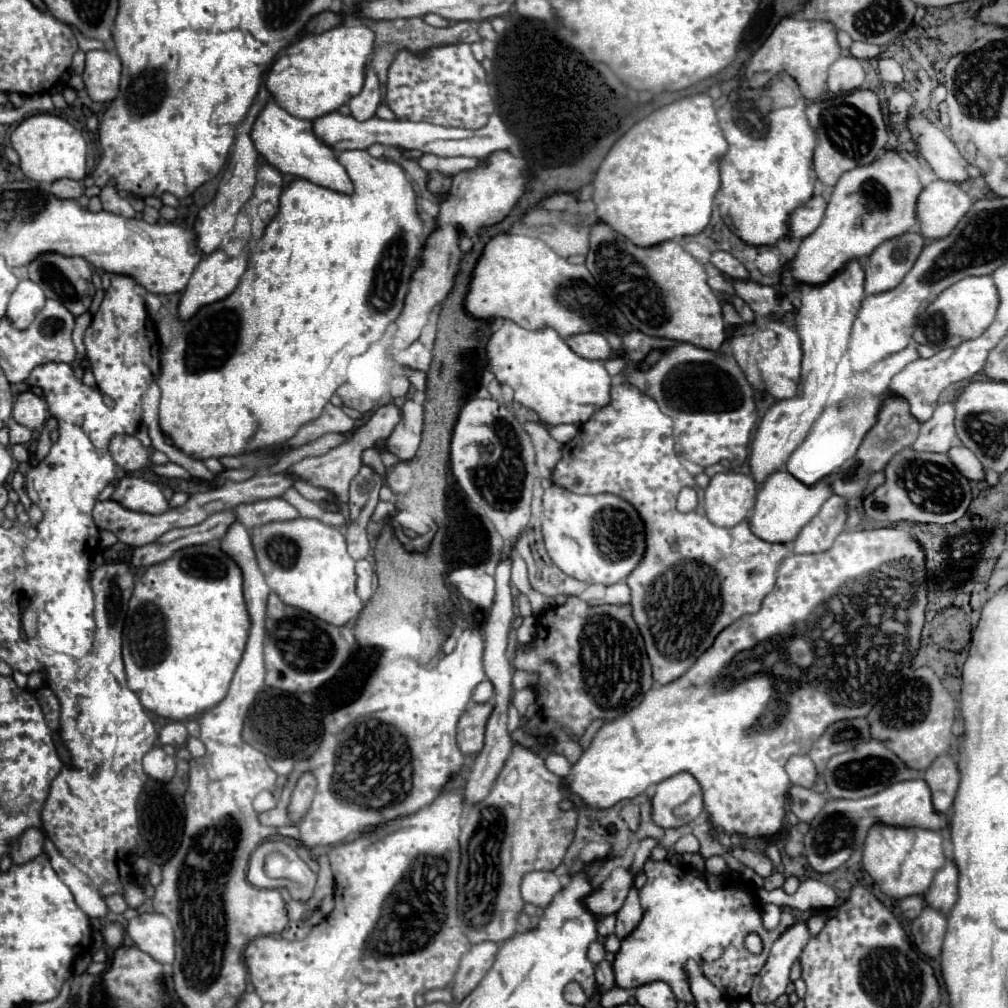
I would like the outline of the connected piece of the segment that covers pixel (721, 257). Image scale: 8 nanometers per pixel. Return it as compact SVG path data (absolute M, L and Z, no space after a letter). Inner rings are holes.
M716 251L716 253L712 253L710 263L712 263L720 273L724 273L724 275L728 275L728 277L732 277L732 279L748 279L746 267L744 267L736 257L732 257L732 255L726 253L726 251Z

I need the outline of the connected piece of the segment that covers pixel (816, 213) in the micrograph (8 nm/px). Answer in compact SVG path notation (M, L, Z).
M814 195L808 203L798 207L790 219L790 235L792 239L808 237L822 221L826 211L826 199L822 195Z

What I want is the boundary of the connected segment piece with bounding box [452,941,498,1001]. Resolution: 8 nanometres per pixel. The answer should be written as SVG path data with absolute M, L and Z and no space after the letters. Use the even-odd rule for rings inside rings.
M492 941L472 945L470 951L464 953L460 961L460 969L454 977L454 987L452 987L456 1001L464 999L464 995L468 995L468 991L472 991L476 983L480 983L488 967L492 967L496 953L498 953L498 943L492 943Z

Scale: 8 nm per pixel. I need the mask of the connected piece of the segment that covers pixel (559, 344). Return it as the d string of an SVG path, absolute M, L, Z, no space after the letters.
M504 321L488 345L488 369L500 385L514 389L514 401L536 411L548 425L584 425L592 413L610 403L610 375L602 361L576 355L554 329L528 331L514 321Z

